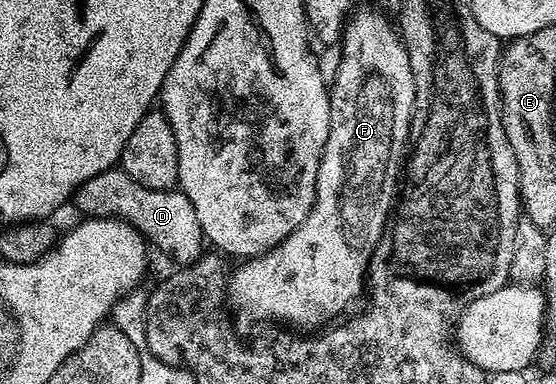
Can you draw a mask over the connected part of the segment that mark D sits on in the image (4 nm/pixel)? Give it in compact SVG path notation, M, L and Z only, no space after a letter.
M117 166L107 168L102 174L94 174L94 178L90 178L86 182L82 182L74 193L74 204L76 200L76 208L84 218L119 218L131 224L149 245L161 248L166 255L172 260L177 260L177 265L192 264L205 251L206 241L204 231L200 228L200 223L196 217L194 206L190 202L190 198L186 198L186 194L179 190L165 190L163 188L147 188L138 182L134 182L134 178L130 178L130 174L126 174L124 169Z

